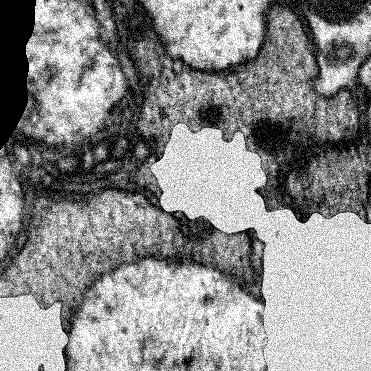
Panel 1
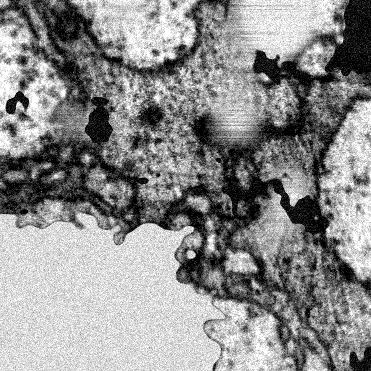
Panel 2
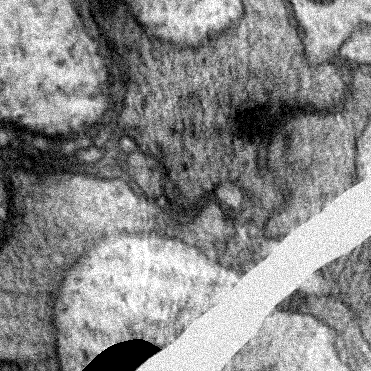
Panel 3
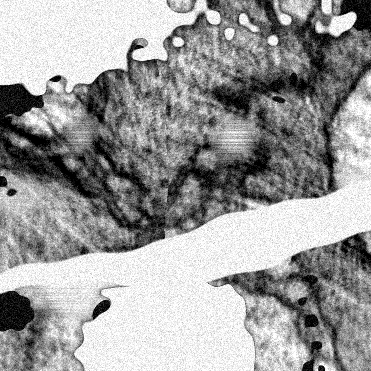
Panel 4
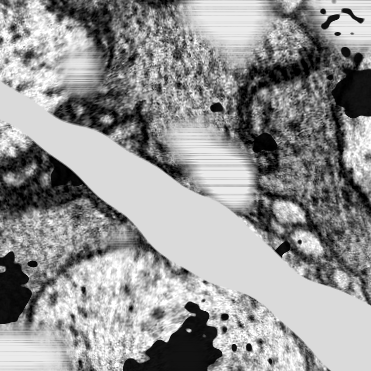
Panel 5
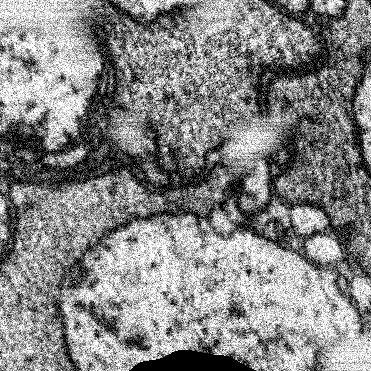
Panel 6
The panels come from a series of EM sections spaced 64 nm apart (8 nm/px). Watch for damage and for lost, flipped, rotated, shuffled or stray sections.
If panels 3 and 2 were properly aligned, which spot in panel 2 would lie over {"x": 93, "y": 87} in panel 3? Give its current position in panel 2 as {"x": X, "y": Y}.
{"x": 54, "y": 108}

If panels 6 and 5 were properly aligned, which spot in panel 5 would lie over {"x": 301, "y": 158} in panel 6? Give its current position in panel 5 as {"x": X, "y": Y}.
{"x": 283, "y": 160}

